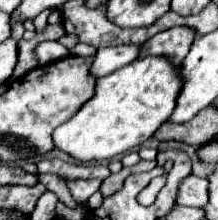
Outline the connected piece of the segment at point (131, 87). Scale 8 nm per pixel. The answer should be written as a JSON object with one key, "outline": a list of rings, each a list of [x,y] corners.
{"outline":[[[165,56],[137,58],[97,80],[95,96],[85,102],[77,114],[55,128],[55,146],[81,162],[95,162],[125,154],[151,138],[155,130],[169,120],[181,86],[181,66],[175,66]]]}

